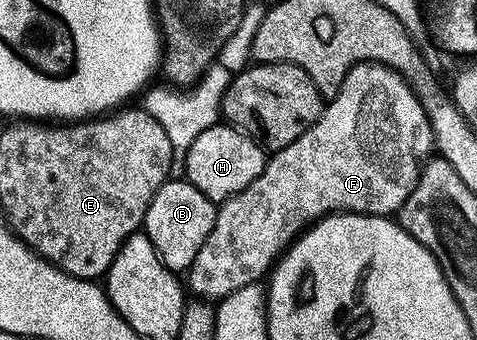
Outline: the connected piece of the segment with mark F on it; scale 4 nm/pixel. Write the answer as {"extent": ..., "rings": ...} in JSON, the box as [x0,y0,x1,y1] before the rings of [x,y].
{"extent":[187,64,413,302],"rings":[[[384,64],[355,65],[345,76],[341,89],[337,91],[336,96],[324,105],[320,118],[303,135],[295,138],[295,142],[291,142],[291,146],[276,149],[266,159],[263,174],[259,174],[259,178],[255,178],[255,182],[251,182],[251,186],[247,186],[238,196],[233,196],[218,207],[215,226],[211,230],[207,242],[203,242],[195,262],[190,266],[187,273],[187,279],[189,279],[189,284],[187,280],[188,291],[190,293],[193,291],[192,295],[194,297],[204,298],[210,302],[220,302],[235,290],[245,288],[248,284],[257,284],[260,281],[260,276],[262,275],[262,279],[272,269],[275,261],[293,243],[302,229],[330,214],[355,212],[366,216],[392,217],[394,214],[400,213],[412,192],[409,188],[409,95],[413,92],[412,86],[398,72],[391,71]]]}

